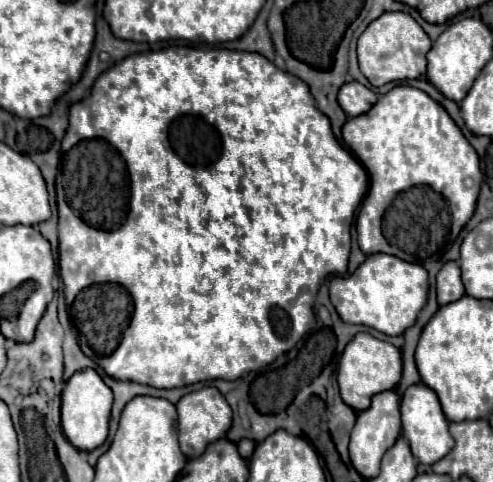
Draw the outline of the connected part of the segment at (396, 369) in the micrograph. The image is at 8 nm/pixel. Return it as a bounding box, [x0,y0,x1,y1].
[337,333,401,411]

